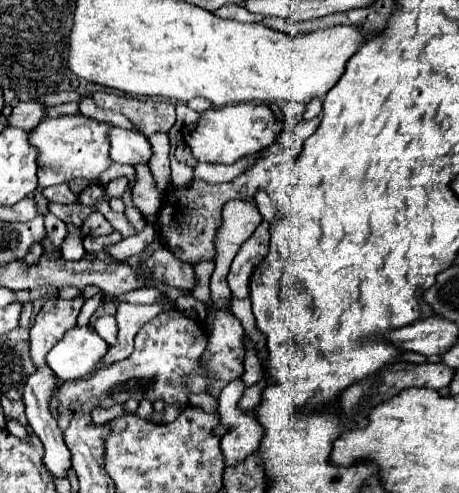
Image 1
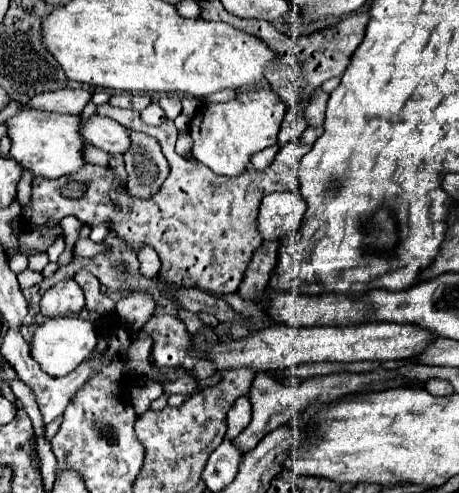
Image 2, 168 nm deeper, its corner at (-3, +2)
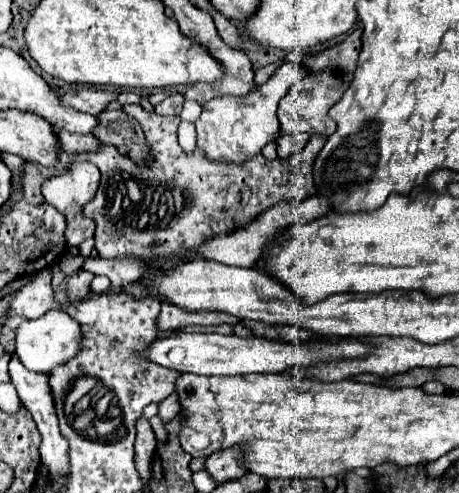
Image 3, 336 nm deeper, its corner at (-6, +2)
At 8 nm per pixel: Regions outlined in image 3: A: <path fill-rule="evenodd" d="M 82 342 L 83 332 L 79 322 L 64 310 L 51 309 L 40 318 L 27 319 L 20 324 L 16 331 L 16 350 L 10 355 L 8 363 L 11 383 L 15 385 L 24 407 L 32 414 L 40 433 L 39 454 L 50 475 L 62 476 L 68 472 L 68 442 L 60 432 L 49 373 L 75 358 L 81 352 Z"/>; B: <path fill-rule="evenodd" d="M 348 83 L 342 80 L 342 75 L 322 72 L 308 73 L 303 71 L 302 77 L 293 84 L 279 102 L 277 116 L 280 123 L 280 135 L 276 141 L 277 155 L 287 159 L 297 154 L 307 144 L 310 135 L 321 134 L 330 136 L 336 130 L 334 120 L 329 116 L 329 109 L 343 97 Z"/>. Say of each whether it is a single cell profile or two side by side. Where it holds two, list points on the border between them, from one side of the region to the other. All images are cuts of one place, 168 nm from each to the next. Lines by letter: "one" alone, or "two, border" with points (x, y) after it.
A: two, border (13, 353), (28, 369), (48, 373)
B: two, border (280, 133), (306, 132), (309, 135)

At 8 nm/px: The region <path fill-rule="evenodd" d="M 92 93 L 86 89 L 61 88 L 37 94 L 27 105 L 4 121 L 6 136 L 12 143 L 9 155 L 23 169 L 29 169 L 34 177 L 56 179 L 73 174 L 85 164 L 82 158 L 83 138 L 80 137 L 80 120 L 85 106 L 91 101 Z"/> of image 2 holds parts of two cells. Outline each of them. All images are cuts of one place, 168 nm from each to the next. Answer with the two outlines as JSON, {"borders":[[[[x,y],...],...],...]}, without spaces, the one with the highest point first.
{"borders":[[[[61,88],[37,94],[27,102],[27,106],[37,110],[57,114],[80,116],[85,106],[91,101],[92,93],[86,89]]],[[[21,105],[20,110],[3,123],[6,136],[12,143],[9,155],[23,169],[29,169],[34,177],[56,179],[73,174],[85,164],[82,158],[85,141],[80,137],[80,120],[80,117],[71,114],[57,114]]]]}

